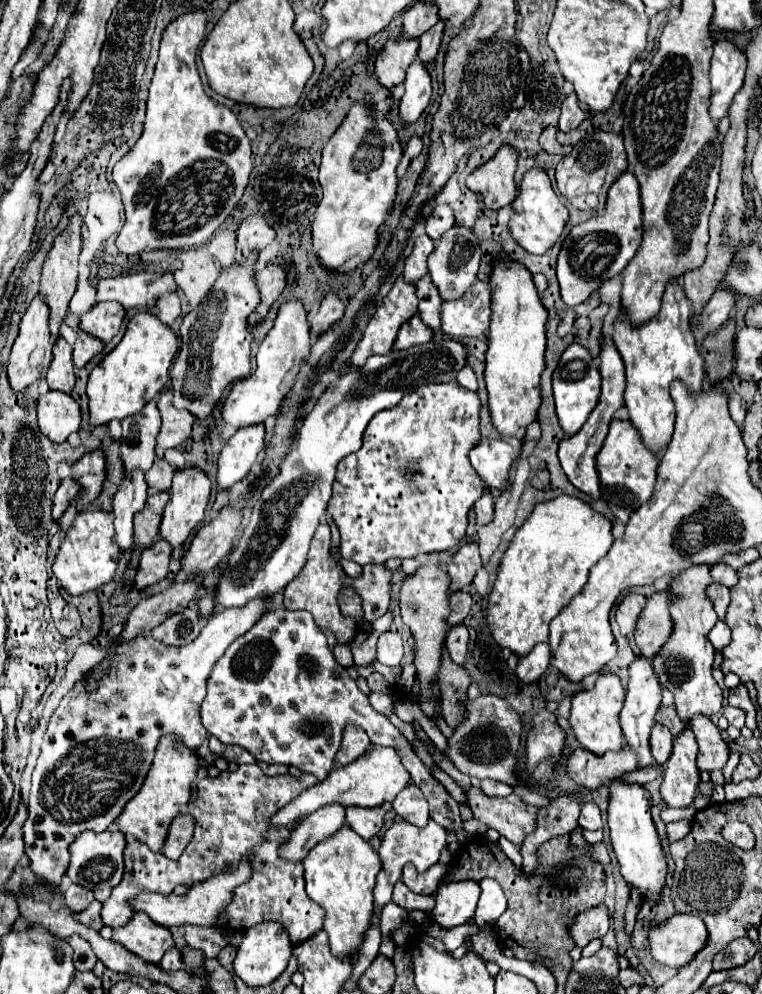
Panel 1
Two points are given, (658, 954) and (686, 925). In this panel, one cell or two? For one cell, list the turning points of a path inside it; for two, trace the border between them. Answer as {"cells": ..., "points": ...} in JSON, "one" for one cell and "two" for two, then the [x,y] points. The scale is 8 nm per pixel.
{"cells":"one","points":[[675,942]]}

